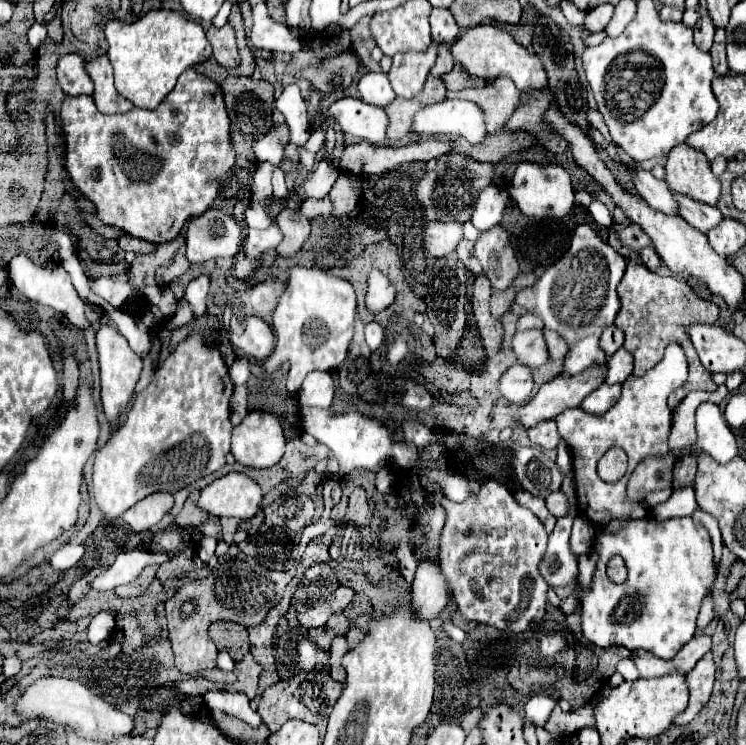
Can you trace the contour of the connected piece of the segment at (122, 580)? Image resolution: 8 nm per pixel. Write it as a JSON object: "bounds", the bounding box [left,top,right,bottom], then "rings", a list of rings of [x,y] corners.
{"bounds":[93,550,157,592],"rings":[[[125,550],[121,552],[113,566],[99,574],[95,580],[93,580],[93,588],[99,590],[99,592],[107,592],[107,590],[115,590],[117,586],[121,584],[131,584],[137,580],[137,576],[141,574],[141,570],[145,566],[151,566],[151,564],[157,564],[155,562],[155,554],[153,552],[145,552],[145,550]]]}

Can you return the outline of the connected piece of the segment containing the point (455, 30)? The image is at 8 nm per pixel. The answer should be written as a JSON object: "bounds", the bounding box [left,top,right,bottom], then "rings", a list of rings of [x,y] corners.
{"bounds":[431,8,463,44],"rings":[[[441,8],[431,10],[431,38],[435,42],[451,44],[457,36],[461,36],[461,32],[463,30],[457,26],[449,10],[441,10]]]}

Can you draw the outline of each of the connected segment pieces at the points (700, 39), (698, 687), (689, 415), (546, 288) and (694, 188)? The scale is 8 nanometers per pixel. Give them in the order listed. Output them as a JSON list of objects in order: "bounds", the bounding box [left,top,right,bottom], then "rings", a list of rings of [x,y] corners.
[{"bounds":[695,14,715,52],"rings":[[[705,14],[697,24],[695,24],[695,46],[703,52],[709,52],[711,44],[713,44],[713,32],[715,32],[715,24],[709,20],[709,16]]]},{"bounds":[677,652,715,724],"rings":[[[707,652],[697,662],[697,666],[687,674],[687,684],[689,684],[691,696],[689,696],[687,712],[683,712],[677,718],[677,724],[689,724],[699,714],[699,710],[709,700],[709,694],[711,694],[711,688],[713,688],[713,680],[715,680],[715,664],[713,664],[711,652]]]},{"bounds":[669,386,729,448],"rings":[[[717,386],[715,392],[691,392],[683,404],[679,404],[673,412],[673,428],[669,436],[669,448],[689,448],[695,444],[695,410],[701,402],[719,404],[729,394],[727,386]]]},{"bounds":[515,224,627,376],"rings":[[[581,224],[573,234],[567,254],[547,268],[533,286],[515,294],[515,302],[521,308],[541,316],[547,330],[557,330],[565,338],[569,352],[563,360],[563,376],[575,376],[587,368],[607,362],[607,356],[599,346],[599,338],[621,310],[617,286],[623,278],[625,266],[627,264],[621,254],[603,242],[591,226]]]},{"bounds":[665,144,721,204],"rings":[[[679,144],[669,152],[665,170],[665,182],[673,192],[703,204],[717,204],[721,184],[711,172],[709,160],[701,152],[689,148],[687,144]]]}]

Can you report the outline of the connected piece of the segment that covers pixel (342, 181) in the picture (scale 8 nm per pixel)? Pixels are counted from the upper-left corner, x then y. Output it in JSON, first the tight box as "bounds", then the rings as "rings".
{"bounds":[329,174,357,216],"rings":[[[341,174],[337,178],[337,182],[333,184],[333,188],[329,192],[329,198],[333,202],[333,214],[335,216],[349,214],[355,208],[357,196],[355,196],[355,192],[353,192],[353,188],[351,188],[351,184],[349,184],[349,180],[347,180],[345,174]]]}

